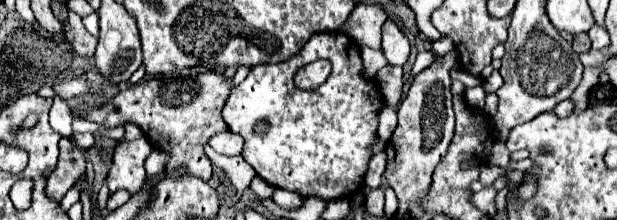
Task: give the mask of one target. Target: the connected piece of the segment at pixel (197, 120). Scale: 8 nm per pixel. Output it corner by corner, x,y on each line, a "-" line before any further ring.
207,70
195,78
153,78
121,90
111,102
97,104
85,114
79,114
85,120
97,122
105,128
115,128
127,122
137,124
153,148
169,154
165,166
167,176
177,178
179,170
185,168
191,176
201,180
211,178
211,162
203,152
203,146
219,132
225,132
225,122
221,118
223,104
231,92
231,80
223,80
221,72

